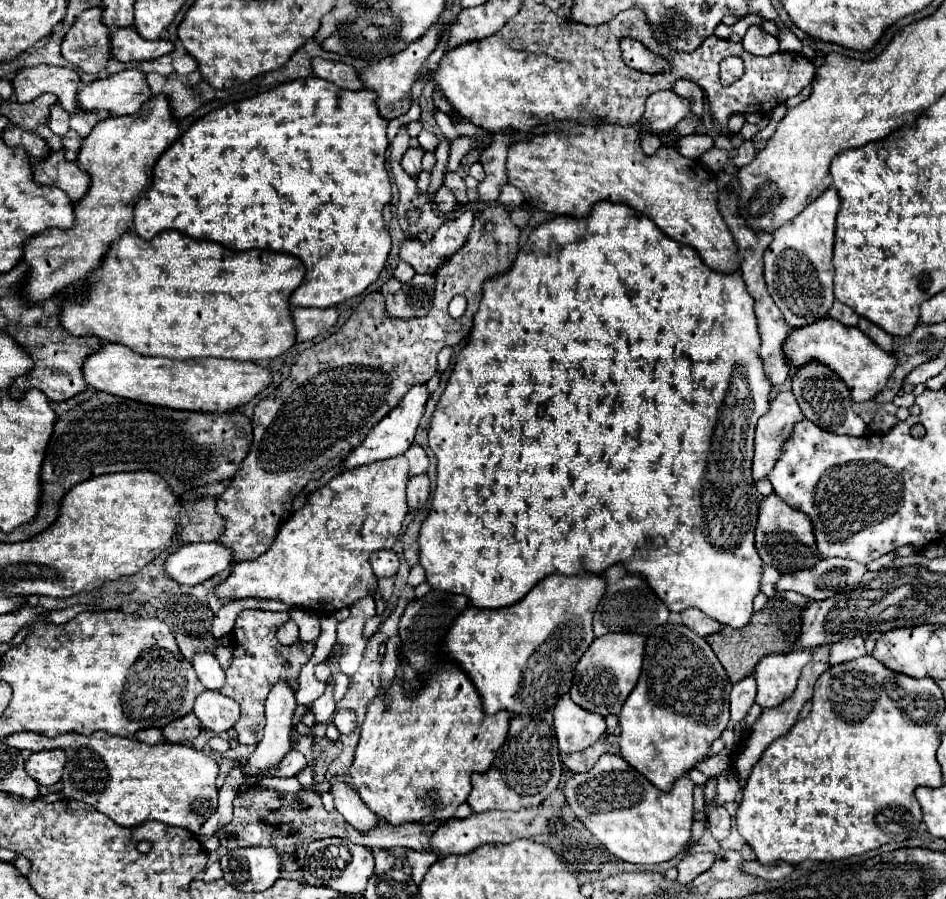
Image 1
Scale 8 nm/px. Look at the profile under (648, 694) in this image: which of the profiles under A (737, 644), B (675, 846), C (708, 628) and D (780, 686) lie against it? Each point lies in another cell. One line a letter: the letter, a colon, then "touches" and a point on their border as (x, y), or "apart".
A: touches (723, 666)
B: touches (647, 778)
C: touches (693, 631)
D: touches (756, 687)

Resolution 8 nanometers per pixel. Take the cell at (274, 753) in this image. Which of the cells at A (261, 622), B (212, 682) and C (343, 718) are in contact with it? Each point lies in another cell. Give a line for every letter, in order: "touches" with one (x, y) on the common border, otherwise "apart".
A: touches (265, 702)
B: apart
C: apart

